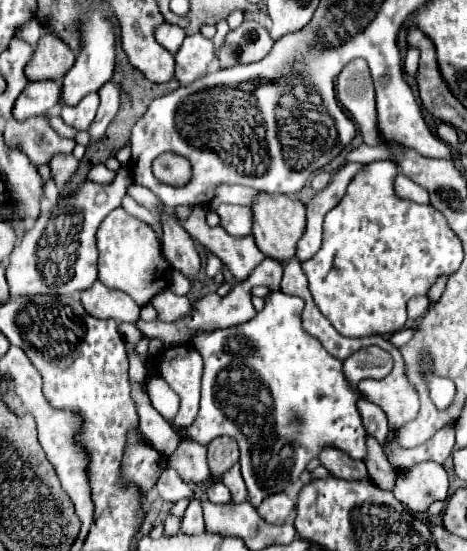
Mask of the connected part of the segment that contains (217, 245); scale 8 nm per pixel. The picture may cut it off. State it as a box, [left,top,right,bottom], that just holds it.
[184,207,264,283]

